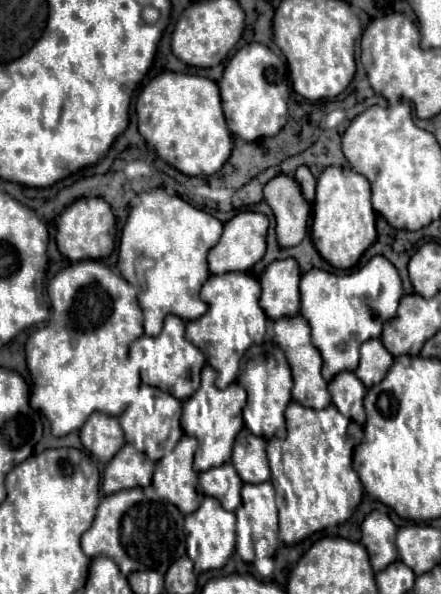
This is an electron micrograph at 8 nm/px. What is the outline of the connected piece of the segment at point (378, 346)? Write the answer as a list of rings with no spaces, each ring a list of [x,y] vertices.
[[[373,338],[361,346],[361,360],[355,374],[369,388],[381,382],[381,378],[385,378],[391,364],[393,364],[393,356],[385,350],[381,340]]]

